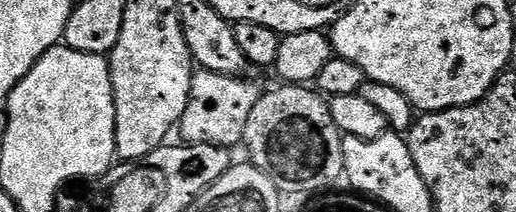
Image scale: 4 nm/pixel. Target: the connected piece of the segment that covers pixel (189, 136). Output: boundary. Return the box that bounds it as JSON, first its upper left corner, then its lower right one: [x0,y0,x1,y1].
[176,70,260,149]

